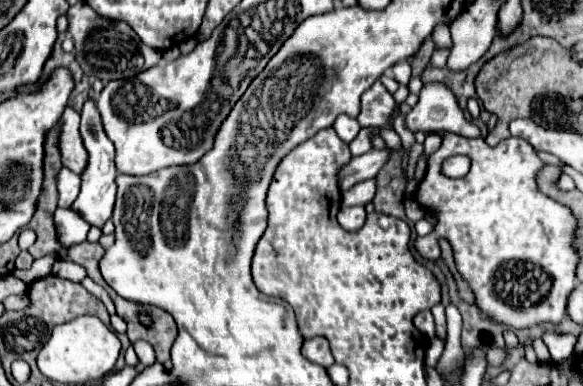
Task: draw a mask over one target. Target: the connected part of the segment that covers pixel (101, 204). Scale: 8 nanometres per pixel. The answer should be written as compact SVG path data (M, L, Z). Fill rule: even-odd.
M88 100L84 104L82 110L82 122L80 122L80 134L84 140L84 146L88 150L88 166L82 172L82 190L80 196L74 200L74 204L70 206L74 212L78 212L88 224L102 228L106 224L106 220L110 220L112 216L112 208L114 208L114 198L116 198L116 166L114 166L114 144L108 140L104 128L102 128L102 120L100 120L100 112L96 110L96 104L92 100Z

